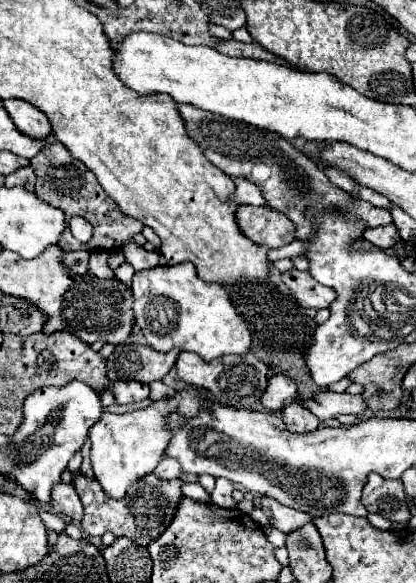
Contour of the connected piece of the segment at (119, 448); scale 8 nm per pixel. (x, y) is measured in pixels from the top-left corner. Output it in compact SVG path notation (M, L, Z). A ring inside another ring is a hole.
M183 388L175 396L153 402L147 408L133 410L127 414L111 414L105 412L89 432L89 438L93 442L91 446L91 462L95 470L95 478L111 498L123 498L127 488L151 472L161 458L165 456L165 448L171 440L171 432L167 428L167 420L171 412L179 412L183 422L189 422L193 416L199 414L199 410L209 408L209 398L203 396L201 390L197 388Z

